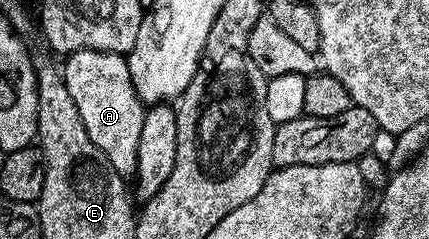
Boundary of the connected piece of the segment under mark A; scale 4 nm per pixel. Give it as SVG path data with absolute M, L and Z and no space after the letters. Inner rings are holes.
M80 50L64 59L63 73L67 92L71 92L75 108L79 108L79 117L83 119L83 128L87 128L87 136L91 136L91 144L103 152L117 174L126 180L132 179L137 172L139 131L143 128L146 107L131 82L128 57L115 52Z

